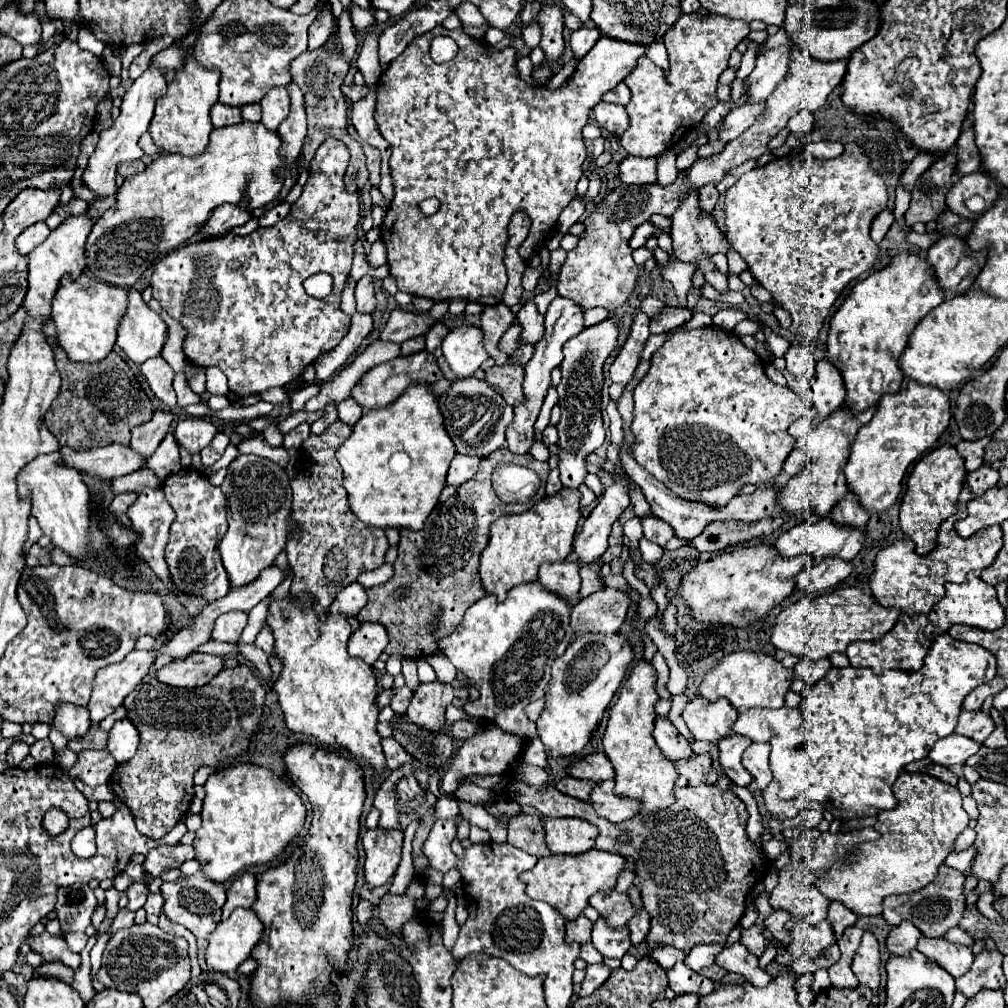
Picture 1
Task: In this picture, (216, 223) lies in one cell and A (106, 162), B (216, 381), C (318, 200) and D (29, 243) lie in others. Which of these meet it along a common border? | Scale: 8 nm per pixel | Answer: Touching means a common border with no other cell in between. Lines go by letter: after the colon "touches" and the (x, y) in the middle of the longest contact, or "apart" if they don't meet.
A: apart
B: apart
C: touches (216, 235)
D: apart

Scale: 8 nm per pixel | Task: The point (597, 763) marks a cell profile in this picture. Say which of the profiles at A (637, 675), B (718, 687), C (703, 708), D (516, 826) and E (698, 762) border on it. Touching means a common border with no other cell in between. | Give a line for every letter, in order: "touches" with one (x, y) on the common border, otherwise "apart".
A: touches (610, 762)
B: apart
C: apart
D: apart
E: apart

